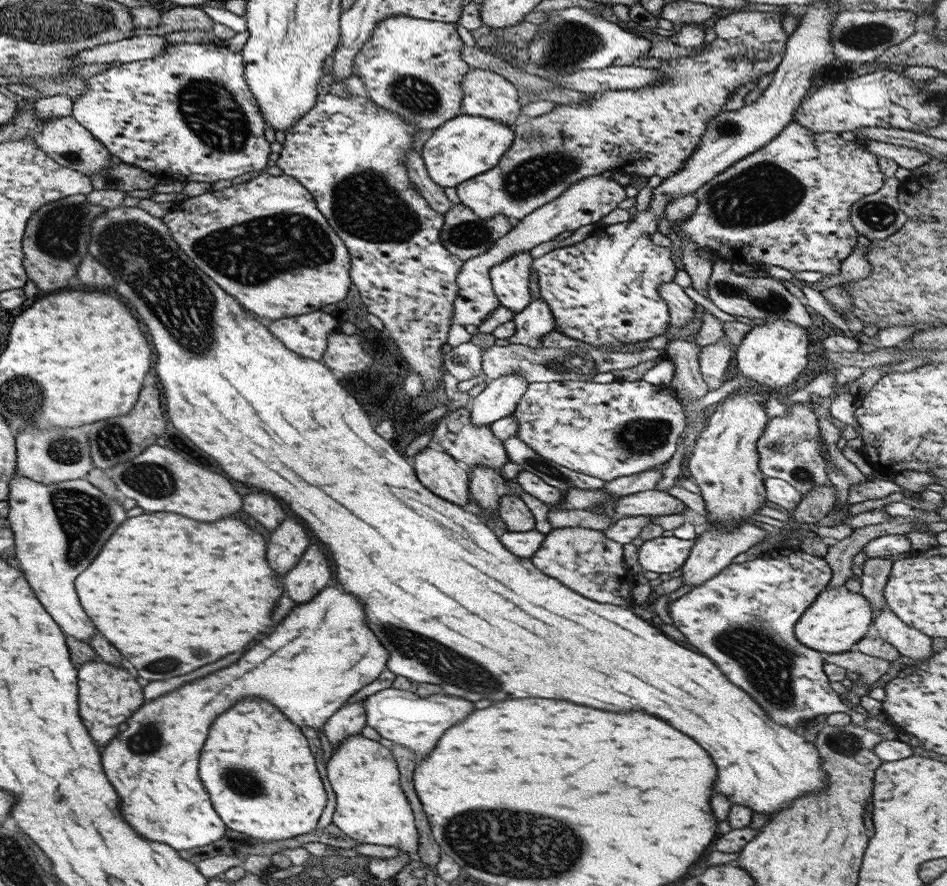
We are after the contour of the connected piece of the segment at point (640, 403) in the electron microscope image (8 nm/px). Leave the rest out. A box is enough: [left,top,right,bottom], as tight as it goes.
[512,379,685,481]

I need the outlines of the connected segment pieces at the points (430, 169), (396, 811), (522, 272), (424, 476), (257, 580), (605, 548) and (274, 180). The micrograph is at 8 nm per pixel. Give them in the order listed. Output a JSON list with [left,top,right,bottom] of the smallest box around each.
[[421,114,513,188],[325,734,418,860],[487,252,531,314],[411,444,470,508],[75,512,281,680],[531,529,634,606],[160,171,351,321]]

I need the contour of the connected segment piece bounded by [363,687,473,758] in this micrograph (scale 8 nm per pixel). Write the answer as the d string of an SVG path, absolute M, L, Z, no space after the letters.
M385 688L363 699L366 725L370 726L379 736L391 740L392 743L411 748L415 756L421 758L435 746L435 740L455 722L465 718L473 708L463 698L453 696L417 696L414 692Z

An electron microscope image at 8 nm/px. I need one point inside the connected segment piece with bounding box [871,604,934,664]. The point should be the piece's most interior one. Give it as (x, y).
(909, 642)

